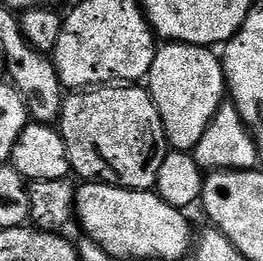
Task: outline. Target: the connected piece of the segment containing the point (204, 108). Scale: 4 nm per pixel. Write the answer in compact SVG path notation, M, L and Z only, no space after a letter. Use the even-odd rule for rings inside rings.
M177 41L159 46L154 55L154 63L150 63L150 71L146 78L148 94L154 99L154 107L158 107L158 115L162 115L162 127L166 131L169 146L177 153L192 153L206 135L206 127L214 119L214 115L226 101L226 82L224 67L219 56L216 57L211 48L202 45L183 45Z

